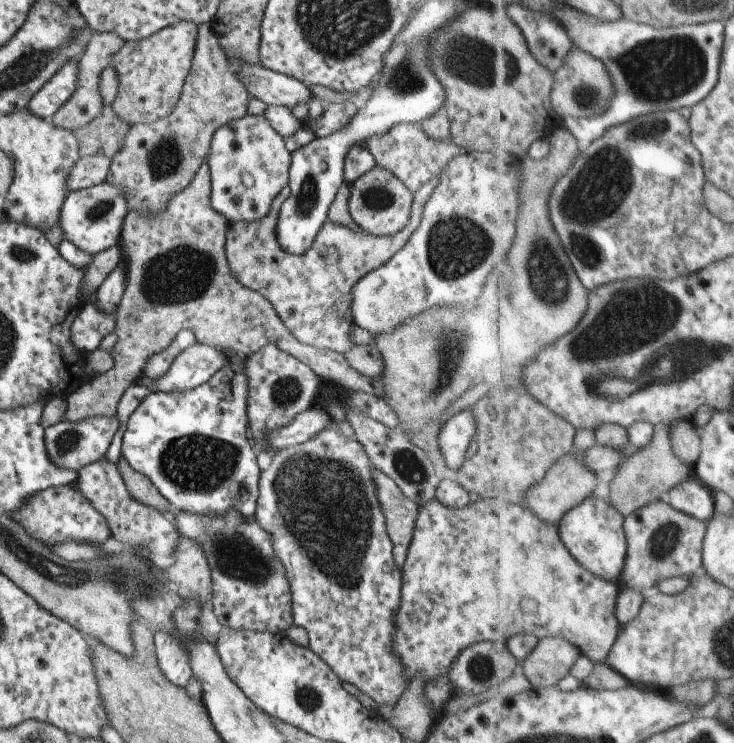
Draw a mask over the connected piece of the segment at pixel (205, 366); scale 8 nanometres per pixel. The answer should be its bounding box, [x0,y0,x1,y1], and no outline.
[136,342,228,392]

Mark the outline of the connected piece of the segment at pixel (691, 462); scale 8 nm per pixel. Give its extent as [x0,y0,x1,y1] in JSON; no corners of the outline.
[671,419,702,467]

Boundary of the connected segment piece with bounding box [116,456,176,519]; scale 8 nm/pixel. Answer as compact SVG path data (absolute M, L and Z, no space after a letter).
M124 456L119 458L116 466L118 466L120 476L122 476L122 480L124 480L124 484L134 500L138 500L138 502L142 502L142 504L146 504L146 506L154 506L162 516L168 517L169 519L176 516L175 507L152 486L152 482L144 477L144 474L136 472L136 470L126 462Z

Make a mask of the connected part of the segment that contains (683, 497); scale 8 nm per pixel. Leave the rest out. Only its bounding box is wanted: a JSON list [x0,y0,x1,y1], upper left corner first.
[668,478,716,522]

